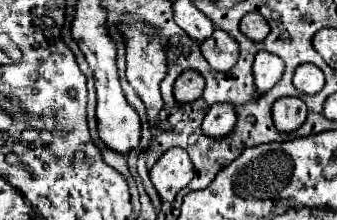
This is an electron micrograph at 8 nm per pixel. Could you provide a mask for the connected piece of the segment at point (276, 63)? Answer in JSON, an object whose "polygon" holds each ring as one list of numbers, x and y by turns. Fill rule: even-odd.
{"polygon":[[258,52,254,58,254,88,256,94,262,96,268,90,272,90,284,74,284,62,270,54,270,52]]}

